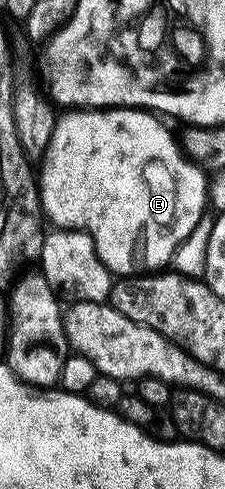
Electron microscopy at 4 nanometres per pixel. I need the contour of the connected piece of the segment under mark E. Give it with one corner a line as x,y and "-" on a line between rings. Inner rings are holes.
80,108
67,110
56,119
53,126
53,138
49,138
49,146
44,150
41,157
41,165
37,168
37,183
39,185
39,202
43,206
44,217
51,220
56,229
72,228
78,232
87,232
97,246
97,254
101,262
105,262
108,270
119,278
130,278
140,274
155,274
166,269
174,261
175,252
179,243
197,226
197,222
205,214
209,201
207,198
208,173
204,172
199,165
194,164
183,155
178,139
162,124
164,121
158,115
142,108

